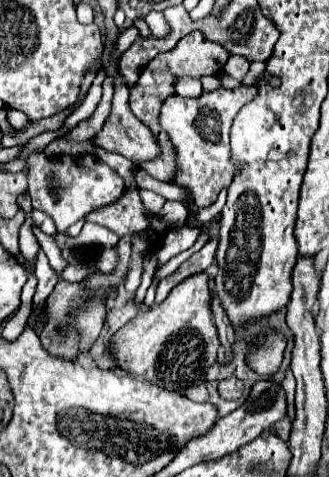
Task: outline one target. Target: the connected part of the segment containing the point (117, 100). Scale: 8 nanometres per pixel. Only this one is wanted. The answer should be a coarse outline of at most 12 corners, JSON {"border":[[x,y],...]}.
{"border":[[120,77],[112,115],[94,143],[134,165],[158,157],[158,143],[128,107]]}

